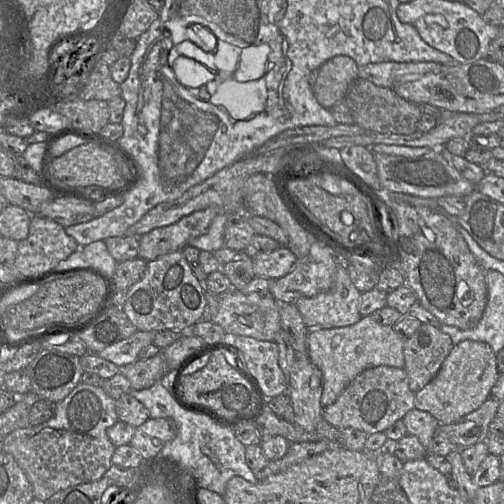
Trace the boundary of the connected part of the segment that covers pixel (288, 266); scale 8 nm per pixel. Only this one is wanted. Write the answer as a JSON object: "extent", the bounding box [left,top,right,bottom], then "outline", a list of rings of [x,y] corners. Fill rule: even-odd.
{"extent":[252,246,296,278],"outline":[[[286,246],[272,252],[252,253],[255,277],[281,278],[291,271],[296,260],[294,253]]]}

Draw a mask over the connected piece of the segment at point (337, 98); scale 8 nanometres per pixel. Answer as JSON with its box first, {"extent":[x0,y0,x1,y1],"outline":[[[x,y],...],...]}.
{"extent":[309,55,358,109],"outline":[[[337,55],[328,59],[318,69],[313,70],[311,74],[313,74],[313,76],[312,79],[310,79],[310,74],[309,74],[309,84],[313,90],[313,93],[317,101],[321,106],[330,109],[336,103],[344,100],[351,84],[358,78],[358,65],[349,56]]]}

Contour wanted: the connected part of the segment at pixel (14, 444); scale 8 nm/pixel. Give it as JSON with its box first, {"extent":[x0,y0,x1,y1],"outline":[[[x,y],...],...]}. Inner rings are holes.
{"extent":[3,382,118,501],"outline":[[[80,382],[63,400],[56,403],[55,412],[48,421],[17,429],[4,438],[3,451],[10,454],[26,474],[34,498],[46,501],[60,490],[93,482],[104,476],[112,465],[116,449],[107,435],[107,429],[118,421],[115,402],[102,387]]]}

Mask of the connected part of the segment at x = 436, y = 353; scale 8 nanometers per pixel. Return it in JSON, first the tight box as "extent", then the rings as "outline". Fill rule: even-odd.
{"extent":[404,323,453,393],"outline":[[[425,323],[404,341],[404,369],[408,376],[409,388],[414,393],[419,392],[435,378],[453,347],[448,334]]]}

